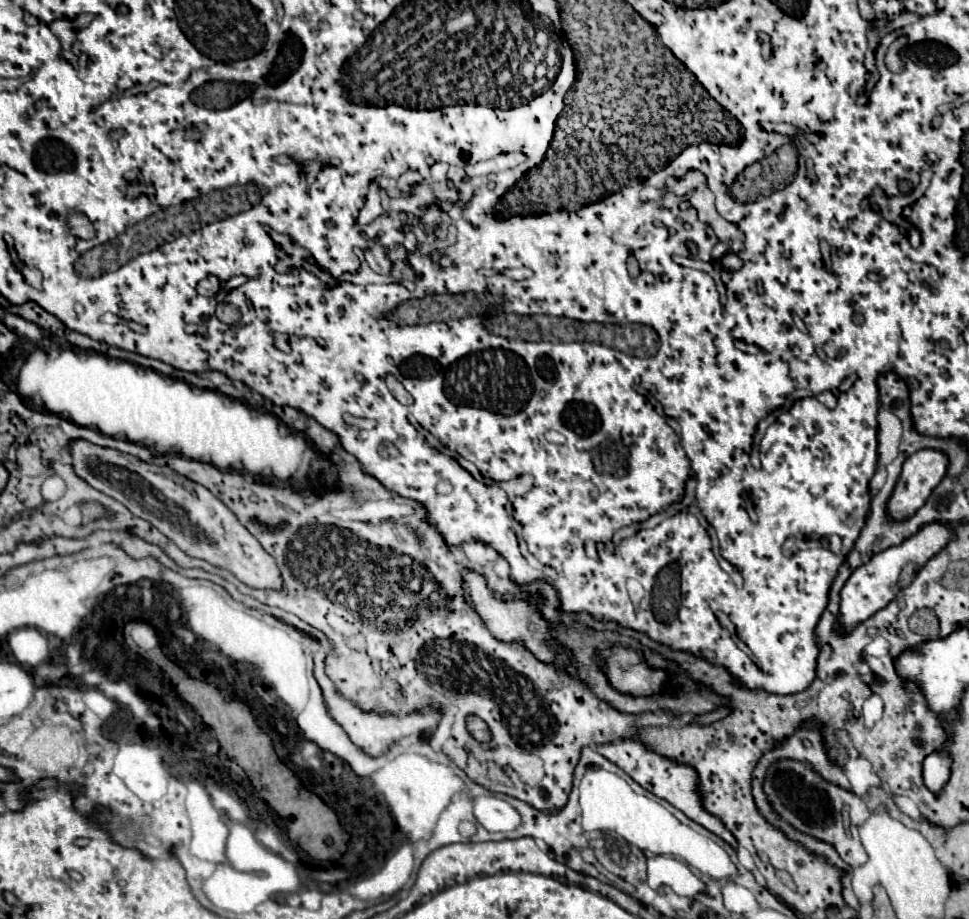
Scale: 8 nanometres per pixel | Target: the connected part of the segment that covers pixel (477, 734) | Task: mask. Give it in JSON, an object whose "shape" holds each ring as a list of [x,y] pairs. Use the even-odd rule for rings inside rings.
{"shape":[[[469,717],[469,719],[467,719],[467,727],[469,727],[471,735],[473,735],[477,741],[489,741],[489,739],[491,739],[491,735],[489,735],[489,731],[487,731],[487,725],[485,725],[481,719]]]}

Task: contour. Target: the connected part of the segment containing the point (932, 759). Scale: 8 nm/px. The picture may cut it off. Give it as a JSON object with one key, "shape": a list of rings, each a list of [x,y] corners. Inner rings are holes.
{"shape":[[[931,753],[929,757],[925,757],[923,779],[933,793],[941,791],[941,787],[949,779],[949,767],[951,767],[951,759],[945,753]]]}

